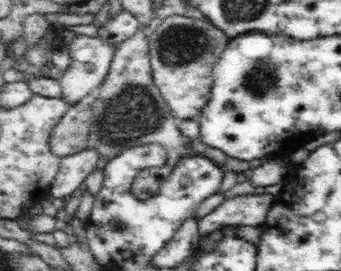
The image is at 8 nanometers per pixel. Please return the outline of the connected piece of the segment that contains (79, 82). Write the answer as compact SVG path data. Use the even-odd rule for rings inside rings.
M77 35L66 45L71 66L62 72L58 82L61 99L71 106L97 91L107 79L115 47L99 37L87 35Z

